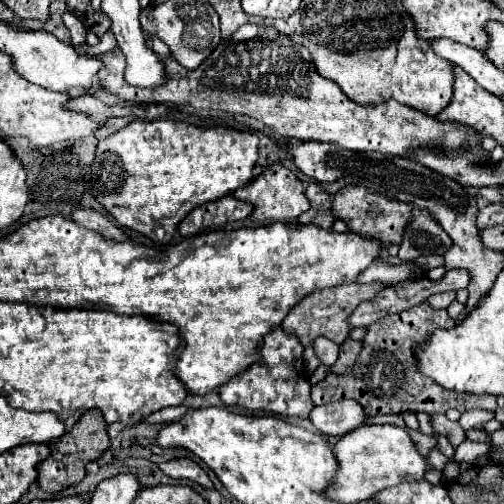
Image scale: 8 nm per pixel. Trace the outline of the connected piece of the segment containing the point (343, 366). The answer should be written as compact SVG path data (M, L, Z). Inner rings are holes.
M346 339L346 341L340 345L340 357L338 357L338 361L330 367L330 373L342 375L348 367L354 365L354 361L358 359L358 353L360 353L360 341Z

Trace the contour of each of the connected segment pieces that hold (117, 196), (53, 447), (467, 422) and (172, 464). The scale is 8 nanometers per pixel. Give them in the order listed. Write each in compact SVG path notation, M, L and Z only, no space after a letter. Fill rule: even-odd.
M160 119L152 123L134 121L98 143L92 163L94 197L104 209L128 229L134 229L150 237L156 245L166 245L178 223L198 205L232 195L238 187L250 183L252 169L258 159L258 137L248 131L236 131L226 127L192 127L182 121Z
M98 409L86 411L66 435L50 443L50 457L36 467L40 489L46 493L58 493L62 489L68 489L70 485L80 483L86 475L86 463L96 461L108 447L110 447L110 437L106 433L106 421L102 413Z
M474 409L463 413L460 417L460 425L466 431L474 429L475 426L490 421L494 418L494 413L482 409Z
M172 459L172 461L166 461L166 463L160 463L160 469L168 477L190 479L190 481L196 481L198 485L202 485L204 489L212 487L212 481L206 475L206 471L198 463L194 463L192 459Z

